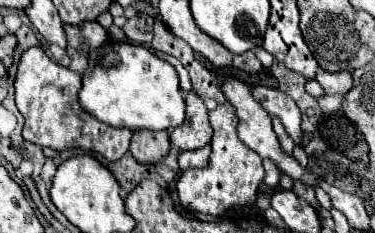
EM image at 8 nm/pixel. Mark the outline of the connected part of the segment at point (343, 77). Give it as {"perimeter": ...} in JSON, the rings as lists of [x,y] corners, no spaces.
{"perimeter":[[[319,72],[317,82],[323,86],[325,94],[339,94],[345,96],[347,90],[353,86],[353,76],[351,72]]]}

